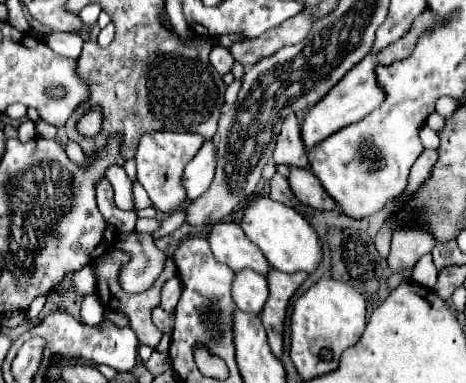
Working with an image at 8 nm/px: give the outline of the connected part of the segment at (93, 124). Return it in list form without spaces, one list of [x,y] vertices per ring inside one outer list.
[[[95,107],[95,109],[91,109],[89,113],[85,113],[85,115],[81,117],[77,129],[79,129],[81,135],[89,135],[89,137],[97,135],[97,133],[101,131],[101,109]]]

